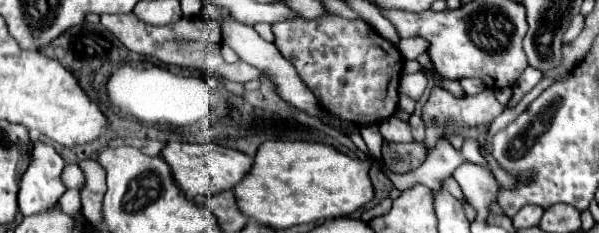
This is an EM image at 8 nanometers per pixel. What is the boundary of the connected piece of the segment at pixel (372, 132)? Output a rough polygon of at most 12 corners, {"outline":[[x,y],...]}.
{"outline":[[378,125],[360,127],[371,153],[381,160],[383,138]]}

